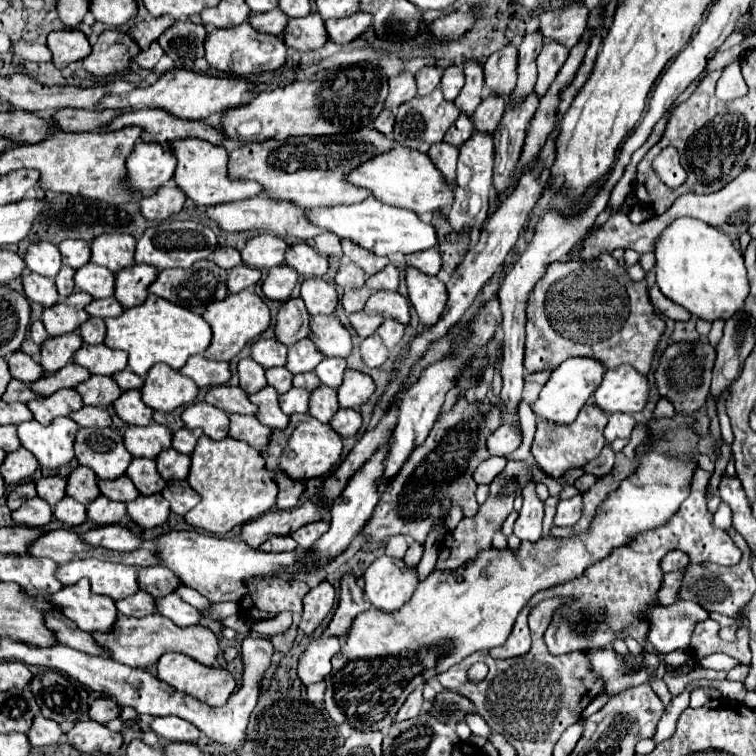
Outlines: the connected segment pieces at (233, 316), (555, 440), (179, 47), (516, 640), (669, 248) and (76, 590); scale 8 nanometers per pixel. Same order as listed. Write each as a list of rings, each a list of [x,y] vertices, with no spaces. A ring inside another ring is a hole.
[[[245,289],[241,293],[227,295],[227,299],[223,299],[223,303],[213,303],[211,307],[207,307],[207,311],[203,313],[203,319],[213,329],[211,347],[203,353],[203,357],[213,359],[213,361],[231,361],[233,357],[237,357],[241,353],[241,349],[247,343],[257,339],[269,327],[271,313],[269,313],[269,307],[265,305],[265,301],[257,293]]]
[[[587,403],[579,411],[579,415],[577,415],[575,423],[571,423],[571,427],[555,427],[555,423],[537,423],[537,433],[535,433],[535,439],[531,445],[531,453],[535,457],[537,467],[547,477],[559,479],[559,477],[563,477],[565,471],[587,465],[605,447],[605,439],[603,439],[605,425],[607,425],[607,413],[599,411],[597,407],[591,407],[591,403]]]
[[[175,21],[167,33],[163,33],[157,43],[163,51],[181,67],[191,67],[195,59],[203,57],[203,41],[205,41],[205,27],[193,21]]]
[[[695,467],[689,497],[685,499],[685,503],[681,503],[679,511],[663,527],[639,533],[635,539],[613,549],[609,557],[587,567],[583,575],[579,575],[571,581],[559,583],[551,589],[543,589],[543,591],[535,593],[531,597],[531,601],[523,607],[523,611],[519,613],[517,623],[515,623],[509,639],[505,641],[505,645],[489,649],[489,655],[493,659],[511,659],[511,657],[525,655],[531,648],[529,627],[527,631],[529,609],[537,605],[541,599],[555,597],[555,595],[575,597],[575,603],[561,607],[555,613],[553,623],[547,629],[547,645],[553,655],[569,653],[575,649],[581,649],[581,651],[593,651],[593,649],[601,649],[601,647],[607,649],[613,643],[613,639],[623,639],[625,635],[635,637],[643,645],[643,639],[647,637],[647,627],[649,627],[649,623],[645,619],[645,609],[655,605],[655,593],[659,591],[659,585],[661,585],[659,561],[667,551],[681,549],[687,553],[691,563],[697,564],[711,561],[723,566],[734,566],[741,559],[741,551],[733,543],[733,539],[725,531],[715,529],[711,525],[713,515],[707,511],[709,479],[711,479],[709,471]]]
[[[679,217],[663,229],[655,241],[653,253],[657,287],[665,297],[691,311],[695,317],[707,321],[729,319],[743,307],[749,293],[743,255],[719,229],[693,217]]]
[[[79,579],[75,585],[59,589],[55,595],[47,595],[45,601],[55,605],[67,619],[71,619],[81,631],[111,631],[115,623],[115,603],[105,595],[95,595],[89,589],[87,579]]]

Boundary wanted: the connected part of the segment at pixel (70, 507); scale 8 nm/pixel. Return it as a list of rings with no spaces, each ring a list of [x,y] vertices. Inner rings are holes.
[[[63,497],[55,505],[53,511],[55,511],[55,517],[69,527],[77,527],[77,525],[85,523],[85,519],[87,519],[87,507],[79,501],[75,501],[73,497]]]

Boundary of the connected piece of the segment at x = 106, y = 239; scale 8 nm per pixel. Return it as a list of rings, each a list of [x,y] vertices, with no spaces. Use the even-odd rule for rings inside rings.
[[[99,235],[91,243],[91,261],[119,273],[135,263],[135,243],[133,235]]]

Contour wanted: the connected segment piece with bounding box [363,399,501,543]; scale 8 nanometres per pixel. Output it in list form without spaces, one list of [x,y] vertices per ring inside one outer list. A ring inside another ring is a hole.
[[[457,399],[449,413],[439,415],[433,425],[429,439],[413,451],[403,469],[385,485],[371,523],[363,529],[371,539],[383,541],[391,535],[409,535],[423,543],[431,531],[435,519],[441,515],[441,501],[445,497],[453,499],[453,505],[463,507],[465,515],[475,515],[479,507],[475,501],[477,483],[473,481],[473,471],[487,459],[487,435],[501,425],[501,411],[497,405],[469,403],[467,399]]]

